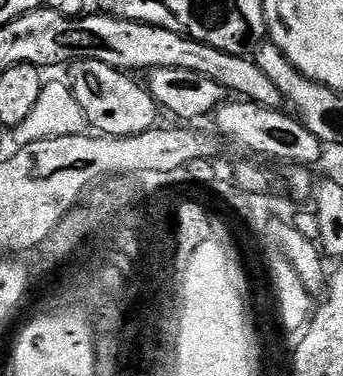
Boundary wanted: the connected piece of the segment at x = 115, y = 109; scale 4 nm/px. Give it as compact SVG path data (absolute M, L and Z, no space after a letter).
M76 59L70 64L71 79L69 86L73 97L85 109L88 124L96 132L107 137L124 139L130 135L140 135L150 131L160 122L161 108L151 96L150 91L138 78L128 72L120 71L118 67L110 67L96 59Z

